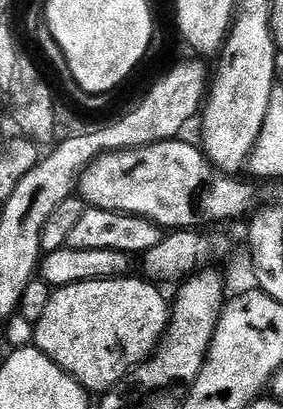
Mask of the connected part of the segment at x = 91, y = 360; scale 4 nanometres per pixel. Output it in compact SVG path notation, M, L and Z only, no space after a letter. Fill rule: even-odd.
M142 277L126 278L84 281L51 290L44 317L40 323L34 324L33 346L44 352L67 375L74 376L90 393L109 392L118 382L119 386L139 363L146 362L154 348L161 343L166 333L166 324L170 321L168 299L158 292L161 290L155 284Z

